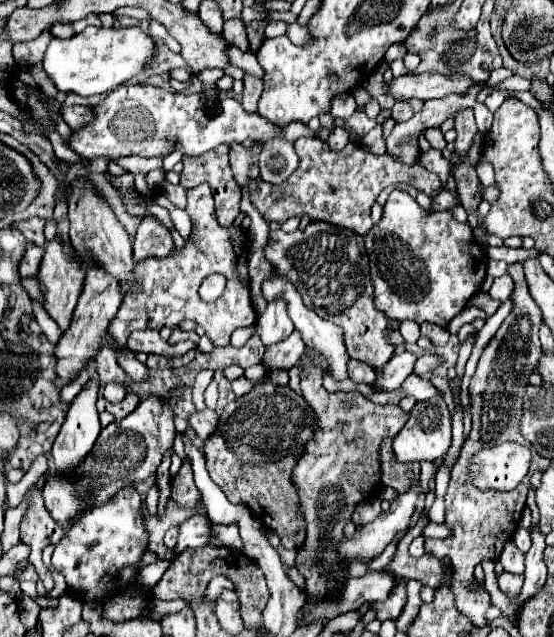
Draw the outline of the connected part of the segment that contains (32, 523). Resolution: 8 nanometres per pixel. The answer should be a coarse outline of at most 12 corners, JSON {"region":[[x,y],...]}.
{"region":[[29,489],[21,541],[31,547],[31,563],[47,591],[53,577],[41,561],[51,541],[65,529],[45,511],[43,495]]}

